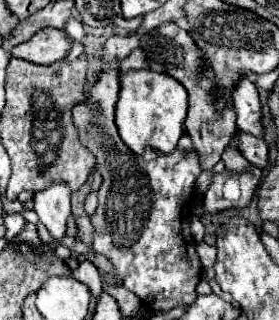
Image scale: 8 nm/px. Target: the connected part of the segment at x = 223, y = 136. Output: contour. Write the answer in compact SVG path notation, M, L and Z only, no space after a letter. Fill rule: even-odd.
M165 22L159 28L155 28L149 34L143 34L139 38L139 46L143 48L147 56L147 64L153 72L163 72L173 78L177 78L189 92L189 114L185 120L187 134L193 140L193 148L199 154L201 170L203 172L213 172L213 166L219 162L223 150L227 148L229 140L237 134L235 126L235 110L225 110L223 114L217 112L215 108L215 82L211 76L211 70L201 70L201 52L195 46L193 38L189 36L187 30L179 28L175 22Z

